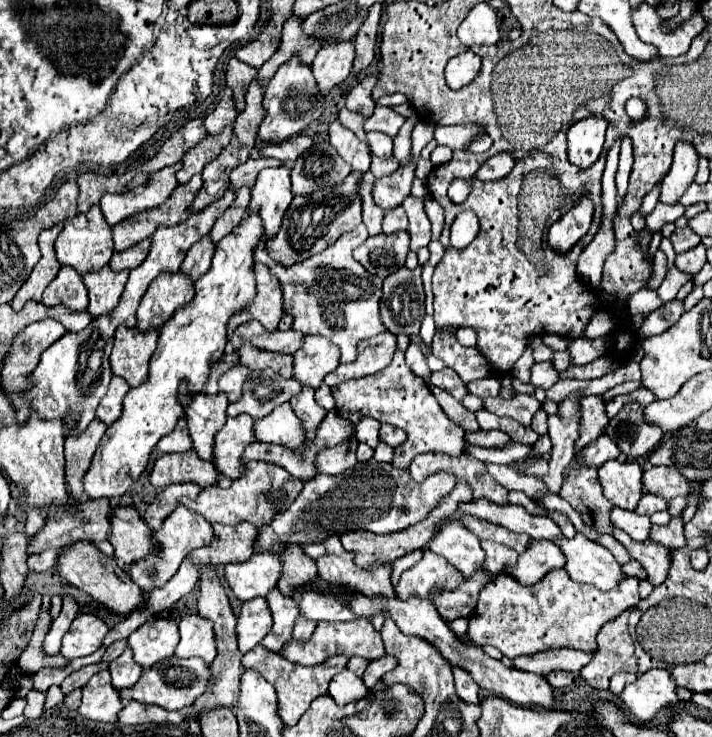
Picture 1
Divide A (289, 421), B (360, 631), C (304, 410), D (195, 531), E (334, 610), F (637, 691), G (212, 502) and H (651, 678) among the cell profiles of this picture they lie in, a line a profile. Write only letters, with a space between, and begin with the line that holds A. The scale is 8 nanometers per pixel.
A
B
C
D
E
F H
G

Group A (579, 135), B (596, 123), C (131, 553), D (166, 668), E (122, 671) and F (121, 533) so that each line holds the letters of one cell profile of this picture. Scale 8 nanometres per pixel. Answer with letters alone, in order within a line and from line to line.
A B
C F
D
E

